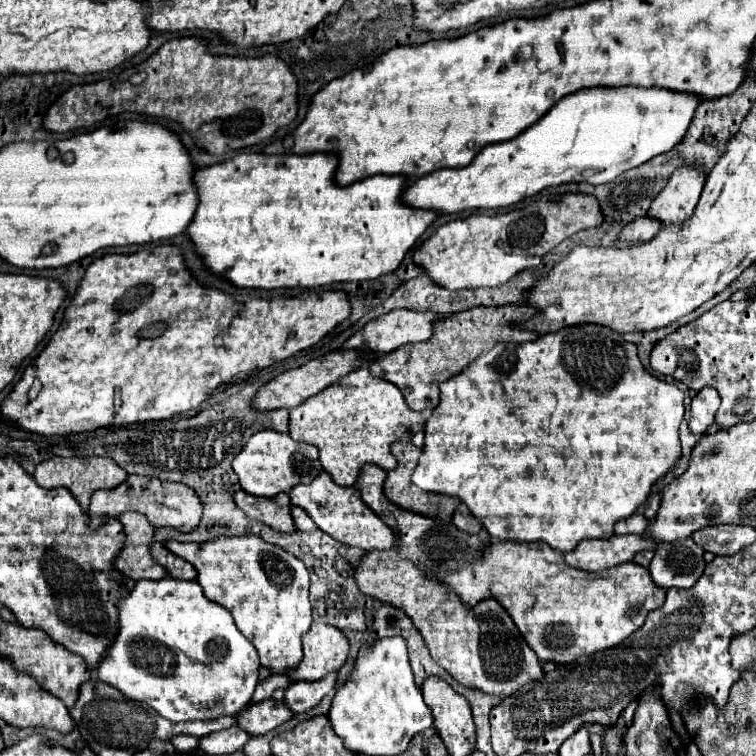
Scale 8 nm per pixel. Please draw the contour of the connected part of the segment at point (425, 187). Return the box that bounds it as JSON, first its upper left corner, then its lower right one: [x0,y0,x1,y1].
[403,88,701,214]

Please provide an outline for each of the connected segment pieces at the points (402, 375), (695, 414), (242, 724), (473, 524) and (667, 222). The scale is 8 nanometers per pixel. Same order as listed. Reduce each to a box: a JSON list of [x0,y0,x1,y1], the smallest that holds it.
[[371,306,535,418],[689,386,721,434],[235,698,293,736],[453,504,481,534],[649,168,705,226]]

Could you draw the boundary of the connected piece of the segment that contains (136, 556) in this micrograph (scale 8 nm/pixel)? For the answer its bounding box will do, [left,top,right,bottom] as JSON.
[115,512,167,580]

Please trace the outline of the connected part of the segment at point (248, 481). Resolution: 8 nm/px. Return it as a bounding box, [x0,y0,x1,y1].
[233,430,321,496]

